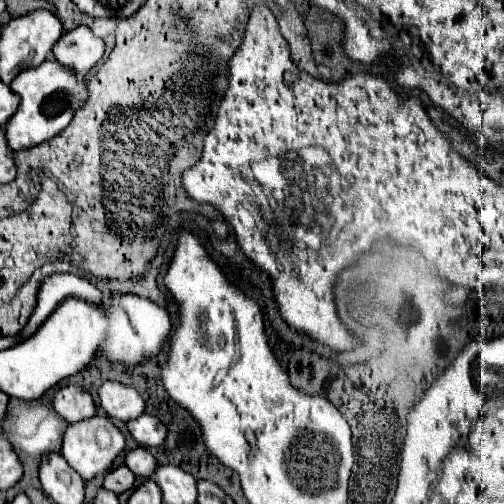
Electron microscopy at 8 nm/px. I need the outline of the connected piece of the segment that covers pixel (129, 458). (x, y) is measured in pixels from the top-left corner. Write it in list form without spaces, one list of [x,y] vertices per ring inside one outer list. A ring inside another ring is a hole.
[[[135,448],[131,452],[127,452],[125,456],[125,464],[137,474],[137,476],[151,476],[155,474],[155,466],[157,466],[157,460],[151,452],[143,450],[143,448]]]

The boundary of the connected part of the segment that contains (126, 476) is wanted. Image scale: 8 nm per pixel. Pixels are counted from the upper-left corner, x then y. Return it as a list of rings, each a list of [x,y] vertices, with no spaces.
[[[123,464],[123,466],[117,466],[117,468],[113,468],[111,472],[107,472],[105,482],[103,482],[103,488],[111,490],[111,492],[115,492],[115,494],[121,494],[121,492],[133,488],[135,478],[137,478],[137,476]]]

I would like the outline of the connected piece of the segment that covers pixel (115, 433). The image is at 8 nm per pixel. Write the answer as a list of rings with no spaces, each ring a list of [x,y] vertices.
[[[91,416],[87,420],[81,420],[79,424],[71,424],[65,430],[61,454],[85,480],[91,480],[93,476],[109,470],[115,458],[121,452],[125,452],[125,448],[127,448],[127,440],[121,434],[121,430],[111,422],[109,416]]]

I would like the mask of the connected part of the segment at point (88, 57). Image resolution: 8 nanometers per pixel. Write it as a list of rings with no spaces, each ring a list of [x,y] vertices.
[[[73,28],[55,44],[51,56],[75,68],[79,74],[85,74],[103,58],[103,52],[105,40],[95,36],[91,28]]]

